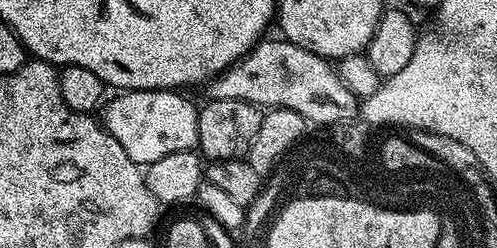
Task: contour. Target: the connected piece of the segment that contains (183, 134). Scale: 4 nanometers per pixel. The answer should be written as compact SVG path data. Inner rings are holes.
M129 89L116 92L114 96L112 101L110 98L102 106L101 124L104 129L109 131L109 135L113 135L113 139L117 139L117 143L121 143L121 147L125 147L125 155L129 155L129 159L133 159L133 163L146 167L157 163L157 159L165 159L165 155L190 153L198 146L197 123L199 122L200 106L194 105L189 98L183 97L187 95L182 92L173 89Z

